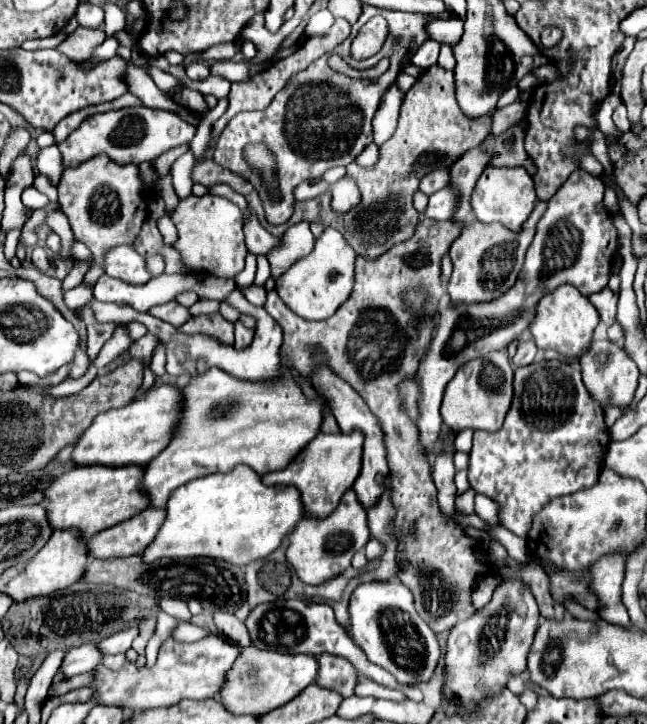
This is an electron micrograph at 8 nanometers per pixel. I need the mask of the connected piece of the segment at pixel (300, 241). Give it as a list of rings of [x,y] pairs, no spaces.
[[[301,221],[297,225],[291,225],[281,237],[281,245],[273,247],[267,253],[273,279],[277,279],[277,275],[283,275],[297,259],[309,255],[309,251],[313,249],[313,243],[315,243],[315,237],[309,229],[309,223]]]

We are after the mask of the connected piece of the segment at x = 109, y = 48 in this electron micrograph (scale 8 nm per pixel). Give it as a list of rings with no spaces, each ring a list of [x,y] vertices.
[[[114,37],[107,38],[103,45],[101,45],[101,49],[97,49],[95,51],[95,55],[89,59],[89,61],[85,61],[85,65],[87,67],[91,67],[93,65],[93,61],[99,61],[103,55],[105,57],[113,57],[115,56],[116,50],[120,47],[120,43]]]

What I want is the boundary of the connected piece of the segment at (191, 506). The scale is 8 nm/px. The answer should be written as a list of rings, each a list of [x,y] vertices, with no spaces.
[[[247,465],[229,473],[213,473],[185,483],[167,503],[167,519],[143,557],[153,563],[161,557],[211,557],[231,565],[247,565],[271,555],[289,531],[305,517],[301,493],[293,485],[263,485]]]

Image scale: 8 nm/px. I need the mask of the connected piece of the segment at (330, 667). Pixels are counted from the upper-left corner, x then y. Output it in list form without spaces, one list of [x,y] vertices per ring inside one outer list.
[[[321,655],[319,657],[319,675],[317,675],[317,685],[329,687],[339,691],[343,697],[355,695],[355,685],[357,685],[357,671],[355,667],[337,655]]]

